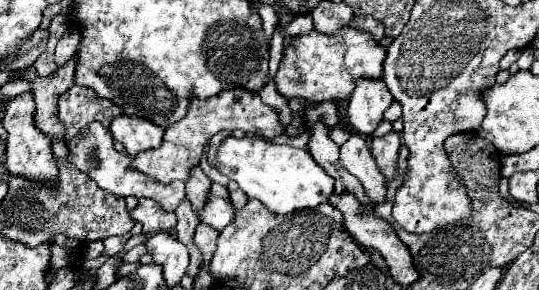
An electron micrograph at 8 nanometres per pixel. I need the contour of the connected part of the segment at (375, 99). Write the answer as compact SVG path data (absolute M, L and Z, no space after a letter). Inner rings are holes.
M366 77L358 81L348 101L348 121L360 135L370 135L382 121L382 113L390 107L392 95L384 81Z

